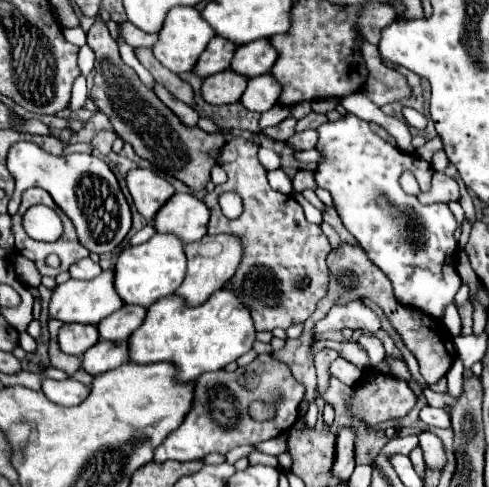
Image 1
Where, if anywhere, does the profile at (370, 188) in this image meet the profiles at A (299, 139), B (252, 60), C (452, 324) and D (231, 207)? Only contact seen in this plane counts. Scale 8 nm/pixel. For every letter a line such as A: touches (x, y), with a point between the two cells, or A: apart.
A: touches (317, 138)
B: apart
C: touches (444, 309)
D: apart

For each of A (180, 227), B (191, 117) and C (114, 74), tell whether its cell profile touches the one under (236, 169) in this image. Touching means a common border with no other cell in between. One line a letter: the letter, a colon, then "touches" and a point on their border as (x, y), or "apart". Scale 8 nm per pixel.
A: touches (209, 215)
B: apart
C: touches (216, 150)

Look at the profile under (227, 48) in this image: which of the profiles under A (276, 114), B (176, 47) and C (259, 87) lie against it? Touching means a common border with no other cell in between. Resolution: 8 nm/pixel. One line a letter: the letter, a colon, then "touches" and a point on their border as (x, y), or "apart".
A: apart
B: touches (201, 53)
C: apart

